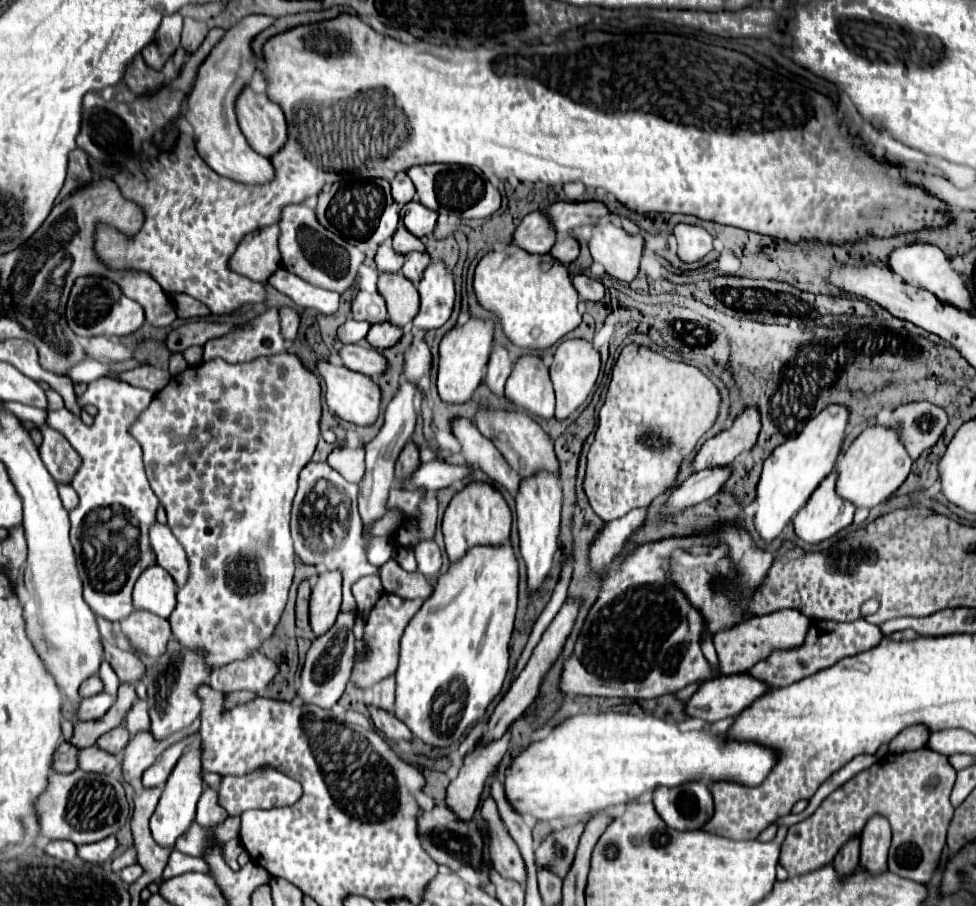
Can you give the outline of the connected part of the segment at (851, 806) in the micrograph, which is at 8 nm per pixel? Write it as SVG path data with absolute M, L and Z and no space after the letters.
M930 747L900 755L888 753L888 757L880 759L830 793L808 819L788 829L780 863L786 867L790 877L820 869L832 863L844 841L862 833L868 817L882 813L892 825L888 867L900 877L926 883L930 881L946 845L946 831L954 813L954 807L950 805L954 781L956 769L950 765L948 755L942 755Z

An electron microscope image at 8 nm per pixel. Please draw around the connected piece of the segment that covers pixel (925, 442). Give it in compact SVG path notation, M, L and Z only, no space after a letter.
M914 401L900 405L886 425L898 425L900 421L908 453L912 453L912 459L918 459L942 437L948 425L948 413L944 407L934 405L930 401Z

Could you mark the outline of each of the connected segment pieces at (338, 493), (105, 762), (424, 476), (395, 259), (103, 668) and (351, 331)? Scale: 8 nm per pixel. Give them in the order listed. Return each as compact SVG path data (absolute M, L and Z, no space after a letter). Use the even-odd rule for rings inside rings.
M310 461L300 472L298 493L292 505L292 541L294 551L306 565L318 569L340 569L344 583L352 587L360 577L378 573L378 567L370 565L362 549L362 521L358 515L358 485L348 483L328 463ZM316 493L316 495L310 495ZM320 501L326 501L320 503Z
M98 745L80 749L80 755L78 755L78 767L84 769L84 771L112 773L118 765L120 765L120 759L118 759L116 755L104 753Z
M432 459L418 467L418 471L410 477L408 487L438 491L452 485L452 481L462 481L464 477L468 477L466 465L450 465L440 459Z
M380 245L378 247L378 253L376 253L376 267L378 267L378 271L396 273L396 271L402 269L402 265L404 265L404 255L396 253L388 245Z
M106 661L100 665L100 673L98 675L100 675L102 683L104 683L104 691L108 691L108 695L114 695L116 697L116 691L118 691L120 681L118 681L116 673L112 671L112 667Z
M348 319L344 325L338 327L338 339L344 343L344 345L350 345L350 343L358 343L366 337L370 325L364 323L364 321L354 321L354 319Z

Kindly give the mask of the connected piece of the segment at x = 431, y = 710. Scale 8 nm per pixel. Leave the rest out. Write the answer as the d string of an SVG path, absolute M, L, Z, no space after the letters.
M510 539L502 545L472 547L438 577L434 593L424 601L402 635L400 665L396 669L394 713L408 725L414 737L420 737L432 747L448 747L454 741L460 741L468 727L484 717L486 707L500 693L508 673L508 643L518 605L518 581L520 571Z

